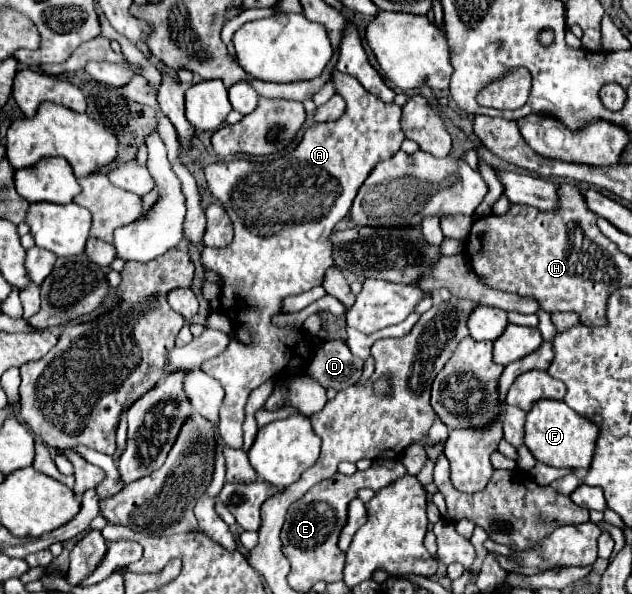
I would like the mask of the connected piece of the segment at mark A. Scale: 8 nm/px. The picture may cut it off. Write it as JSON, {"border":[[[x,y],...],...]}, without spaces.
{"border":[[[333,71],[333,83],[337,85],[337,93],[343,99],[347,99],[345,115],[333,123],[317,123],[305,129],[303,139],[293,151],[293,155],[271,163],[235,159],[235,161],[223,161],[223,163],[213,163],[205,167],[205,177],[211,193],[223,203],[225,211],[233,221],[235,239],[231,245],[223,249],[205,249],[205,257],[201,257],[201,263],[205,271],[219,275],[223,281],[221,295],[219,295],[221,311],[229,317],[235,317],[231,321],[235,321],[237,327],[245,327],[251,333],[251,343],[241,343],[237,337],[231,337],[227,349],[221,355],[201,365],[201,371],[217,379],[225,389],[225,399],[219,411],[219,433],[221,433],[221,441],[235,449],[241,449],[243,445],[241,425],[243,425],[245,403],[249,399],[249,393],[255,387],[263,385],[265,381],[271,381],[271,379],[275,379],[277,383],[283,381],[287,385],[287,397],[283,407],[293,407],[303,415],[315,415],[327,403],[327,389],[319,385],[307,371],[307,361],[311,359],[311,353],[313,353],[311,337],[305,331],[299,331],[289,325],[275,327],[271,325],[271,317],[283,313],[285,297],[299,295],[303,291],[309,291],[321,285],[327,267],[333,265],[331,243],[329,243],[329,235],[333,227],[349,213],[357,191],[363,185],[363,181],[369,177],[371,169],[379,161],[387,161],[391,155],[395,155],[405,139],[399,125],[401,107],[397,103],[383,105],[373,93],[367,93],[367,89],[363,89],[363,85],[359,85],[355,77],[349,77],[339,71]]]}

